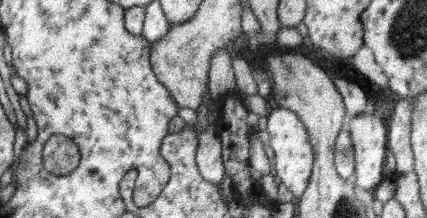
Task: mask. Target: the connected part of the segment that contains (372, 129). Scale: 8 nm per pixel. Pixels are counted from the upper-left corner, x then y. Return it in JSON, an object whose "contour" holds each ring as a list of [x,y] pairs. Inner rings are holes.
{"contour":[[[369,112],[352,117],[350,120],[349,133],[354,149],[355,156],[355,176],[356,184],[364,190],[376,188],[382,177],[384,159],[386,158],[388,129],[380,117]]]}

